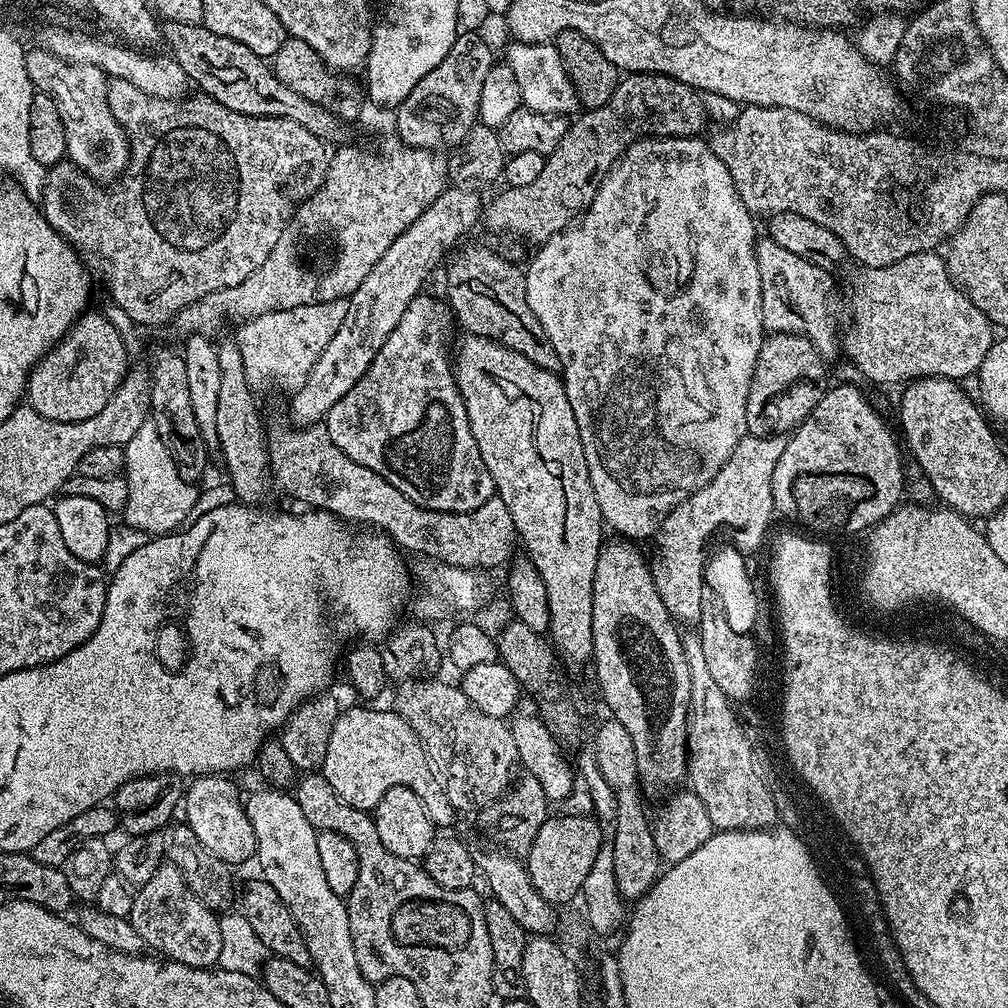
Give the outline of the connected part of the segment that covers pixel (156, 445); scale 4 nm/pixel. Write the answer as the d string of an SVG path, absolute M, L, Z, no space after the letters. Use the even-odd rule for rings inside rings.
M144 423L123 445L123 450L124 477L128 486L127 502L122 513L125 525L147 536L167 535L177 531L188 520L199 493L197 487L178 474L178 468L155 425Z

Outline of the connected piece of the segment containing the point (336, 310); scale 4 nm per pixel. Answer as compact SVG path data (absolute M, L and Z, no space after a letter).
M347 300L322 302L310 306L294 306L290 310L266 312L239 325L238 343L242 350L242 366L253 392L263 394L275 384L292 394L301 388L311 368L318 362L346 315Z

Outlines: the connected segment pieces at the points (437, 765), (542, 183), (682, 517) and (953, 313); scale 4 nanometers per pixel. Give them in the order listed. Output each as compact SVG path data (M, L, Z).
M440 678L406 680L397 688L400 689L396 692L394 711L406 721L410 730L414 730L414 734L422 742L424 753L428 755L440 785L457 813L472 812L475 808L483 810L508 791L517 771L515 768L518 768L520 755L518 746L514 746L512 729L504 720L482 714L482 710L472 705L461 688L455 683L443 684Z
M656 72L627 73L605 104L581 111L575 117L577 120L573 119L569 123L566 134L562 134L562 142L558 142L555 150L546 157L542 174L538 174L538 179L530 182L530 186L505 187L504 193L497 200L492 200L489 204L487 201L486 222L488 218L490 227L505 228L506 231L529 240L532 246L544 244L554 234L573 227L579 221L590 206L590 202L594 202L594 194L598 194L606 174L620 161L633 140L662 136L695 137L699 133L696 131L704 124L704 104L700 99L702 96L697 89L669 76L660 76Z
M743 436L726 466L702 490L690 494L659 521L654 532L656 557L650 560L654 586L662 606L681 625L699 625L702 594L706 590L704 565L709 560L712 535L721 528L743 554L756 552L774 515L774 466L782 458L784 436Z
M935 251L923 252L922 254L910 254L906 258L902 258L898 262L894 262L888 266L881 268L864 268L856 276L856 281L852 284L852 329L848 333L843 333L842 350L852 359L852 364L865 376L868 380L873 380L876 384L900 384L920 379L921 376L945 376L947 380L964 382L967 376L975 377L979 373L982 366L982 358L986 358L986 354L990 350L994 339L994 325L992 321L986 318L986 314L982 314L982 310L978 310L978 306L974 306L974 302L970 302L970 298L962 289L959 288L952 280L952 276L948 272L948 265L943 255L937 254Z

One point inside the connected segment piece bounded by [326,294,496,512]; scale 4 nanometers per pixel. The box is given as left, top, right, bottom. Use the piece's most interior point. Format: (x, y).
(405, 419)

